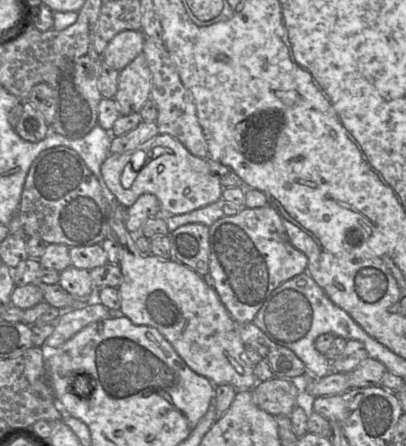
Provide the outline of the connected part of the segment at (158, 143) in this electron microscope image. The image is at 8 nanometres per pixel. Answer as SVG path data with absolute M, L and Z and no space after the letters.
M160 133L134 150L110 153L101 165L101 174L120 204L129 208L139 196L150 193L159 200L165 216L188 213L214 203L222 199L224 189L210 171L207 158L192 155L178 140Z

